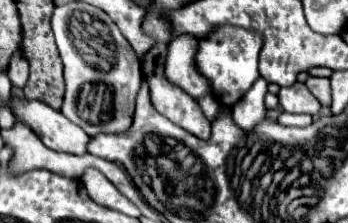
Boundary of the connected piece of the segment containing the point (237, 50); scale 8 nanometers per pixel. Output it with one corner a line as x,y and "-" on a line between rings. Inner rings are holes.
216,27
208,39
200,41
200,51
196,57
198,69
204,77
212,81
214,95
224,105
234,105
260,77
258,73
258,53
262,47
262,37
236,27

